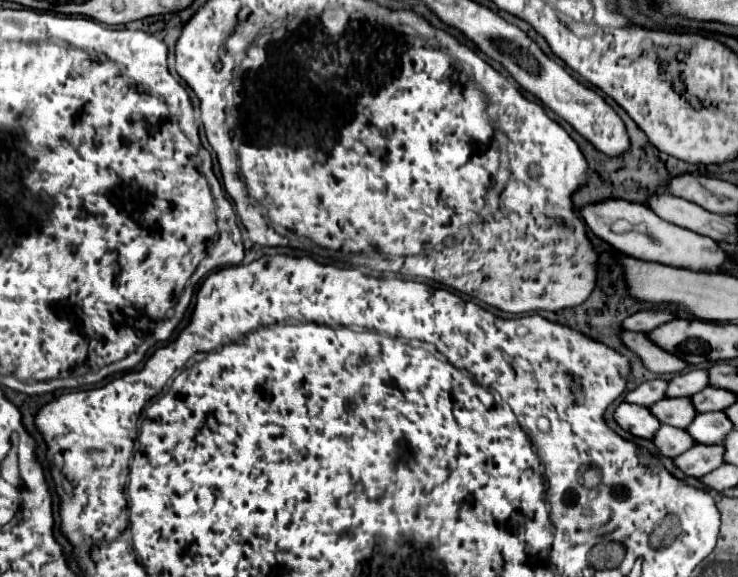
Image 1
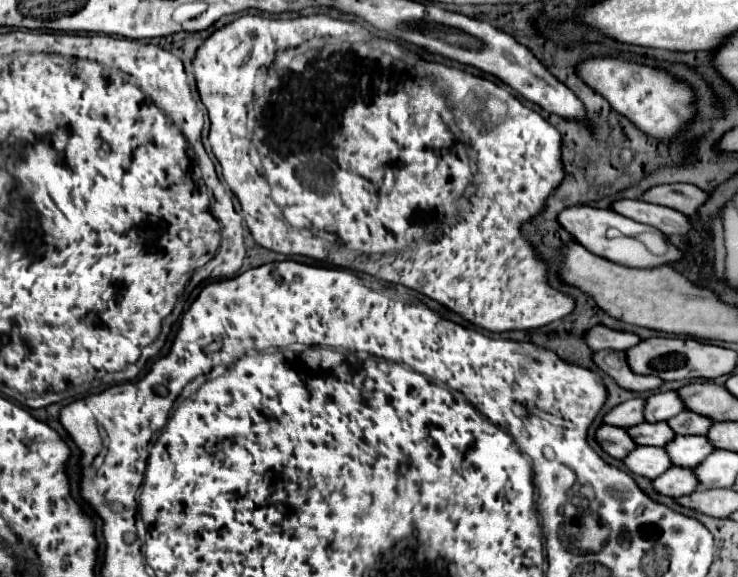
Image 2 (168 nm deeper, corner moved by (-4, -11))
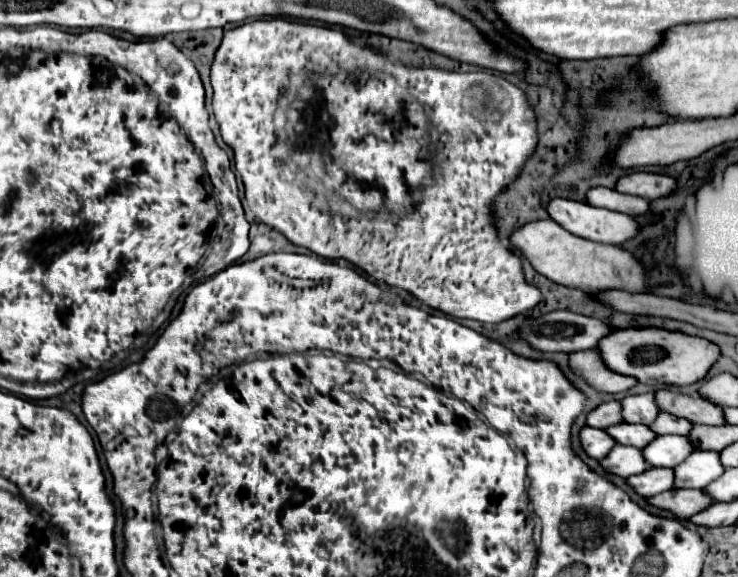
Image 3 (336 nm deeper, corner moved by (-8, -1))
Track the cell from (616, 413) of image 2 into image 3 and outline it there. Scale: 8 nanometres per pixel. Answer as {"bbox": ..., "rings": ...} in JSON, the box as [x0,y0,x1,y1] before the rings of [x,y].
{"bbox":[587,401,621,429],"rings":[[[607,401],[601,403],[597,409],[593,409],[587,415],[587,425],[597,429],[607,429],[609,425],[621,423],[621,403],[619,401]]]}

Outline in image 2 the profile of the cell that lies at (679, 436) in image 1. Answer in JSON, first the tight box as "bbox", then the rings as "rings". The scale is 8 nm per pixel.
{"bbox":[621,447,671,479],"rings":[[[635,447],[627,457],[621,459],[621,463],[631,475],[641,475],[647,479],[655,479],[671,467],[663,447]]]}

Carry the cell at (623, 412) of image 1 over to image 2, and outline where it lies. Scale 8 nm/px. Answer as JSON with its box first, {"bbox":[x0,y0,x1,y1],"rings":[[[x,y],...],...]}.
{"bbox":[595,425,637,459],"rings":[[[601,425],[595,431],[595,441],[613,459],[623,459],[629,451],[633,451],[637,447],[629,439],[629,435],[625,435],[625,429],[623,427],[611,427],[611,425]]]}

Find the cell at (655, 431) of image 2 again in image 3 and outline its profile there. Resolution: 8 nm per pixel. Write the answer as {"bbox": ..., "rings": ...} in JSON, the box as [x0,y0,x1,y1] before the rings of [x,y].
{"bbox":[607,423,657,447],"rings":[[[617,423],[607,427],[607,433],[621,445],[633,445],[633,447],[645,447],[649,441],[657,437],[647,425],[629,425],[629,423]]]}

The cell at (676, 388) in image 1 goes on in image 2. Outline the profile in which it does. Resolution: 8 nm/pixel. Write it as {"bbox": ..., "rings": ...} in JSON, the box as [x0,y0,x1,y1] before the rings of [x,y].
{"bbox":[643,391,685,423],"rings":[[[675,391],[655,393],[645,399],[645,407],[643,407],[643,415],[645,415],[647,423],[667,421],[673,415],[679,415],[681,411],[685,411],[685,409],[681,407],[681,399],[677,399]]]}

